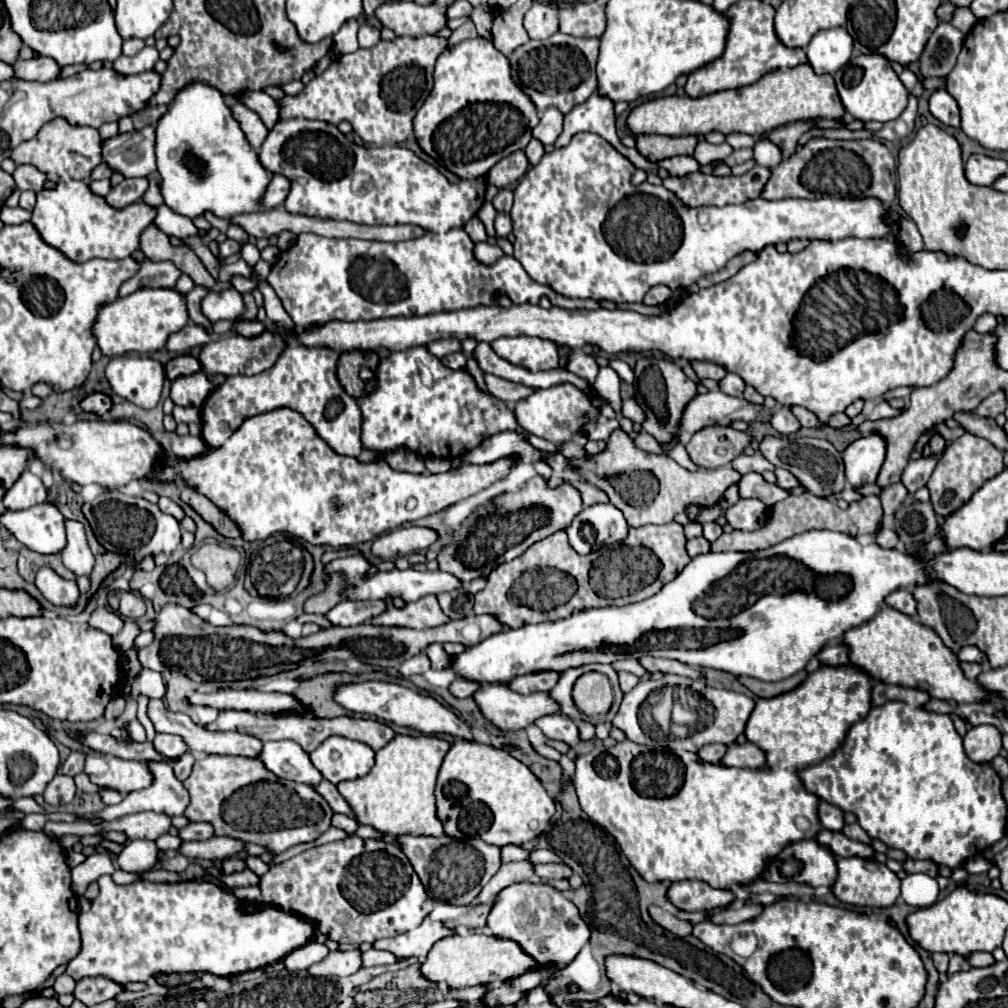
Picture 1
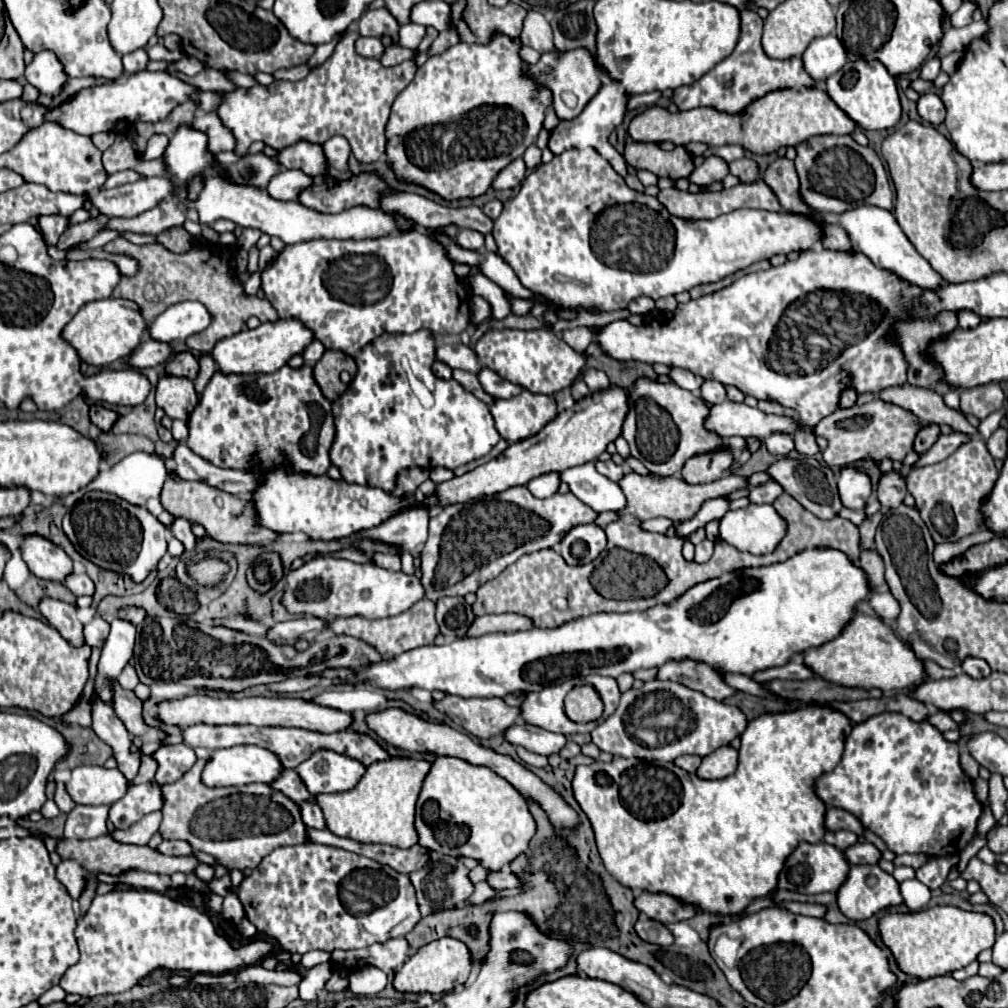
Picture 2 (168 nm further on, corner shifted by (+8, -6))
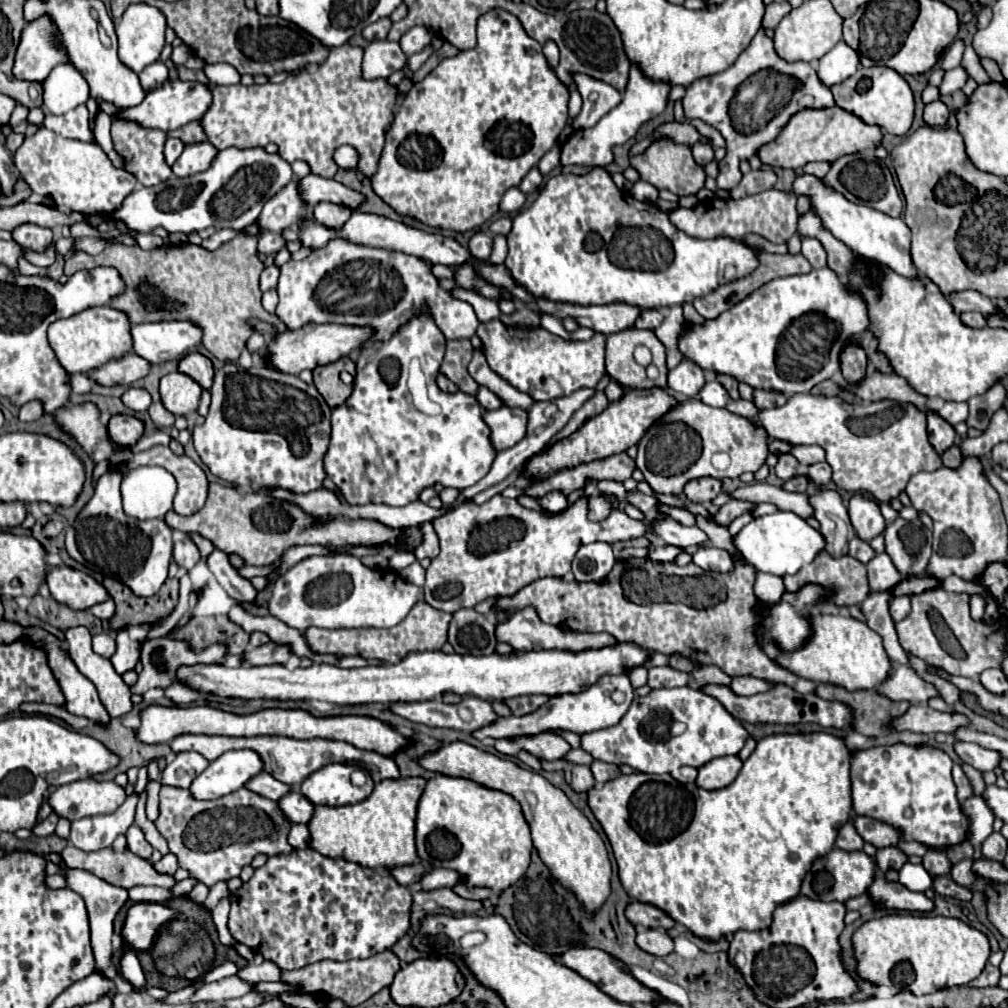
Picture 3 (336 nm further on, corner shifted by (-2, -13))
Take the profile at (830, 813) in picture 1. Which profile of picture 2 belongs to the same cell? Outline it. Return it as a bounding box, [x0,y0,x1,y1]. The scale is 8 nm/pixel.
[825,808,865,834]

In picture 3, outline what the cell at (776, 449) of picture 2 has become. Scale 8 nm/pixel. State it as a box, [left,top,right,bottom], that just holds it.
[775,453,801,481]

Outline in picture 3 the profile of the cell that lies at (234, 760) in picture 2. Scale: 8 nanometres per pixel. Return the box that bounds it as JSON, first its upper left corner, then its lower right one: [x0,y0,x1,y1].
[191,749,263,799]

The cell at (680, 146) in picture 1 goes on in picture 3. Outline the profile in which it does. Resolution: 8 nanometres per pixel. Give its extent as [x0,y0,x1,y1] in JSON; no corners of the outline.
[631,139,705,197]

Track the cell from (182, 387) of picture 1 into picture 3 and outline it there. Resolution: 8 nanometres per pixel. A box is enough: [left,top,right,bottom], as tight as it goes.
[161,373,201,417]

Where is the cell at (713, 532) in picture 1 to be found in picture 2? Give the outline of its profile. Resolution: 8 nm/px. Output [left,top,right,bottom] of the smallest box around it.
[693,540,713,564]

